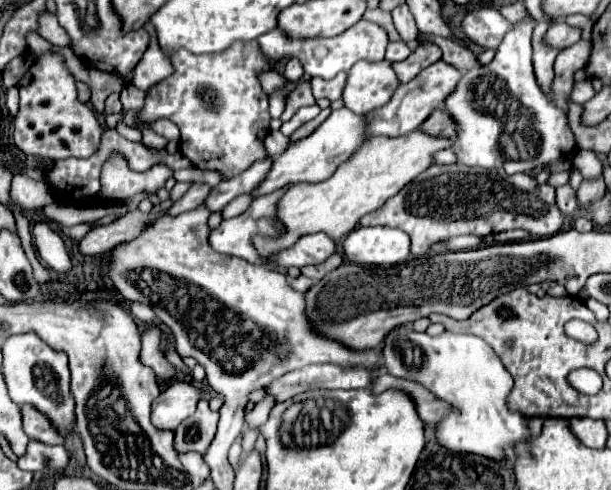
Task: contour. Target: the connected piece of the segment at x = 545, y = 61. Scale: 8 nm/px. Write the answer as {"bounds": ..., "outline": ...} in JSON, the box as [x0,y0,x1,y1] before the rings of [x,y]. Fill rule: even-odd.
{"bounds":[533,19,559,95],"outline":[[[543,19],[543,23],[537,23],[533,29],[533,65],[535,65],[535,77],[543,89],[543,93],[549,95],[549,87],[553,83],[553,61],[559,55],[559,49],[551,49],[545,43],[545,33],[555,21]]]}

